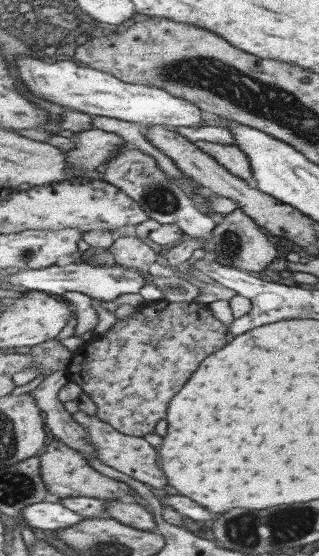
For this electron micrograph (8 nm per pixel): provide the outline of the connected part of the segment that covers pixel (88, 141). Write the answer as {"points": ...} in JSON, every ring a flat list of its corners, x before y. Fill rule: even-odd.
{"points":[[98,128,75,132,71,139,75,146,66,153,67,162,73,169,88,174,102,167,122,146,129,145,121,135]]}

